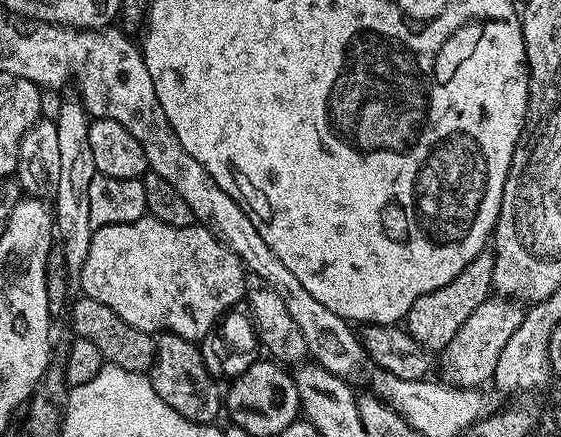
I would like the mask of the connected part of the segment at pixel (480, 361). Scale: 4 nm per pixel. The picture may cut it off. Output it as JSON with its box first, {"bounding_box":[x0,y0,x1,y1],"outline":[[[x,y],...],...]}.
{"bounding_box":[438,296,525,390],"outline":[[[489,296],[473,314],[466,319],[466,324],[458,328],[458,336],[446,344],[439,355],[438,366],[444,369],[443,381],[449,386],[461,386],[464,390],[483,387],[493,381],[493,374],[498,365],[498,358],[509,343],[510,336],[522,324],[525,307],[519,301],[503,296]]]}

